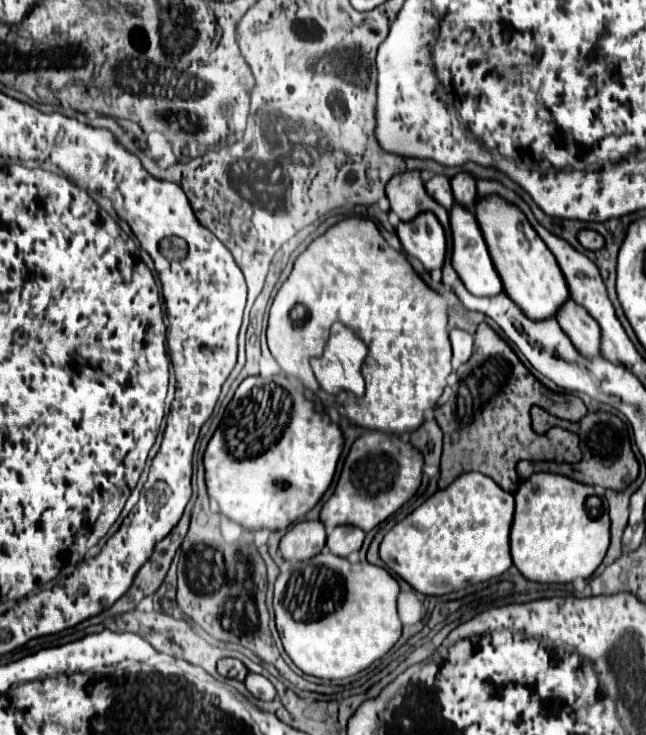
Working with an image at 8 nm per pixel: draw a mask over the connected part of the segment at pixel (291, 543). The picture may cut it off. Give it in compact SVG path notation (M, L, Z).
M301 520L281 538L281 554L285 560L309 560L325 546L325 528L321 520Z

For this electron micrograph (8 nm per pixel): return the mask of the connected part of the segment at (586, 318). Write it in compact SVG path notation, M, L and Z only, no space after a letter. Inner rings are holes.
M573 298L559 306L557 322L567 332L577 350L581 350L585 356L599 356L601 330L597 328L597 322L591 318L591 314Z

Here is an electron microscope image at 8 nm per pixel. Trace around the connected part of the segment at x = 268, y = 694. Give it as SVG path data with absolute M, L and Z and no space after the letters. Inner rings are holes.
M249 672L247 678L245 678L245 688L255 696L255 698L261 698L261 700L269 700L269 698L275 698L275 690L273 690L273 684L265 678L265 676L259 676L259 674L253 674Z

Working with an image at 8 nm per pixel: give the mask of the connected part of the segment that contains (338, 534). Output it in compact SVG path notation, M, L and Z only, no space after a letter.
M337 526L327 536L327 548L337 556L349 556L351 552L361 548L363 538L365 538L365 532L357 526Z

